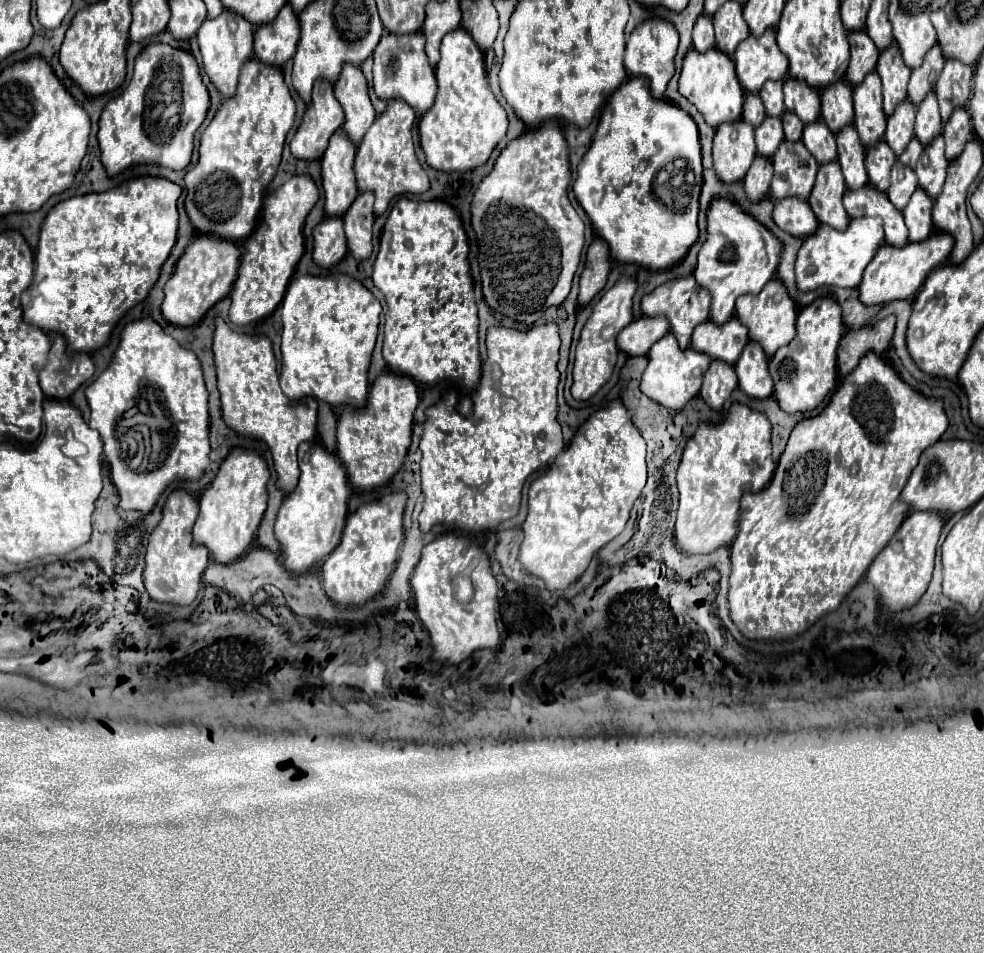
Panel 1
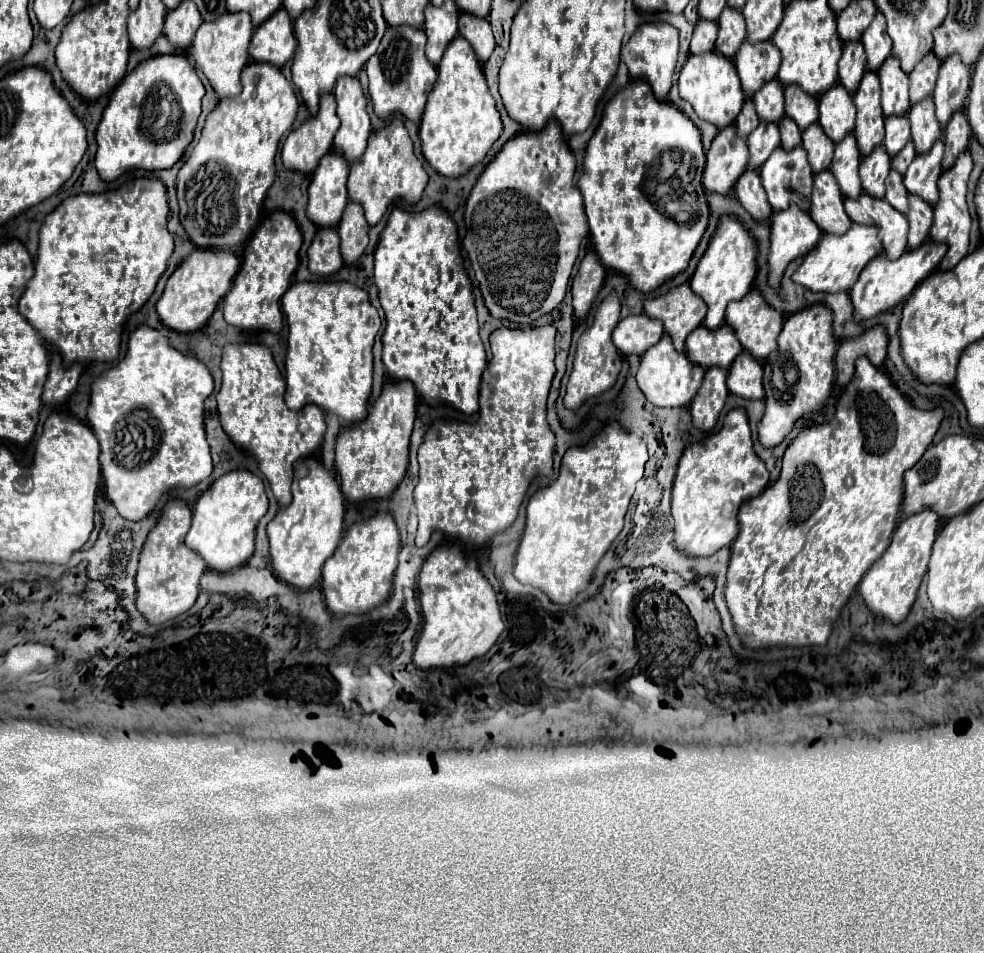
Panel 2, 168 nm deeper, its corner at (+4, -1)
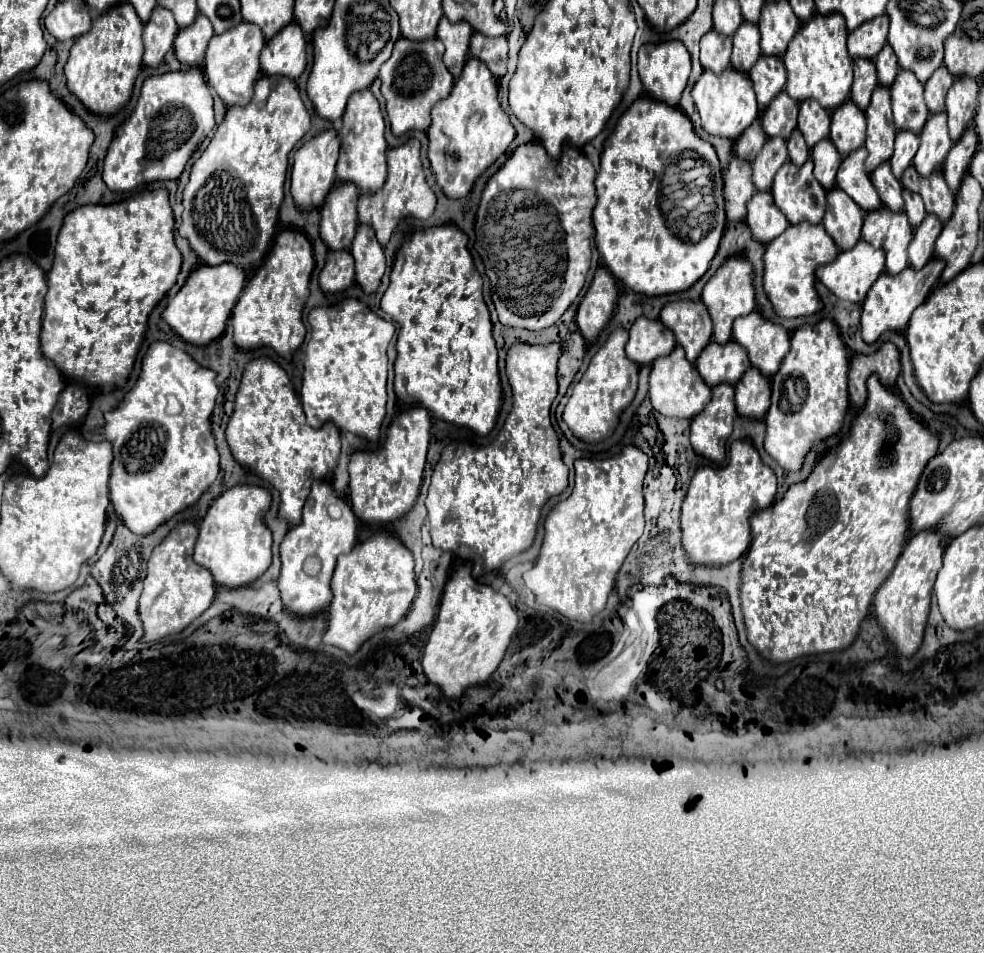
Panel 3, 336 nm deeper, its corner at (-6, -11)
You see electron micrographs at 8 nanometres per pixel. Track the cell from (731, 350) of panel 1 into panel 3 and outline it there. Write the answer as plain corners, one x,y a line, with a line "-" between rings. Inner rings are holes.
731,339
725,345
709,341
709,345
701,351
699,359
695,361
695,367
703,381
715,387
719,383
735,385
745,373
745,369
751,367
751,363
745,349

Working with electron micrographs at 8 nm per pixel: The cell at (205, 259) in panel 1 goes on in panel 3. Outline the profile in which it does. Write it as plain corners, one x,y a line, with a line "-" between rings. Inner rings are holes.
199,265
197,269
193,269
183,289
179,289
179,293
169,299
161,317
175,333
181,335
183,341
191,345
209,345
225,331
233,305
243,287
245,287
243,269
237,269
235,265
217,265
217,267

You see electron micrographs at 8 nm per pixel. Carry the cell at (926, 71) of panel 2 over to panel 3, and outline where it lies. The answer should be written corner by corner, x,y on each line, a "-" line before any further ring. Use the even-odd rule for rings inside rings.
939,67
925,83
925,103
931,113
939,113
945,109
945,93
953,85
953,81
955,77
945,67

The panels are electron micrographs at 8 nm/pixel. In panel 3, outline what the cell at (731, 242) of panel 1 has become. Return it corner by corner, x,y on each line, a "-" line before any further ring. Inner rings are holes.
729,257
721,269
707,281
701,301
711,313
713,319
713,341
725,343
731,339
731,325
737,317
749,315
755,309
755,293
753,293
753,267
743,257

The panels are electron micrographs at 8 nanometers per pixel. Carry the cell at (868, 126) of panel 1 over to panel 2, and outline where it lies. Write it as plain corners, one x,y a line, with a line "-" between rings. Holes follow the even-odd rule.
867,71
863,75
861,85
853,97
857,107
857,125
855,125
855,137
861,155
869,155
877,145
885,139
883,129
883,113
881,113
881,87
875,71

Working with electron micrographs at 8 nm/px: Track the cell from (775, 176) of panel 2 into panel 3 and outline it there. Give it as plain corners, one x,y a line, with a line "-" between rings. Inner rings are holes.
811,159
805,161
805,165
793,165
791,161
781,165
773,179
771,193
789,223
821,223
827,191
813,177

